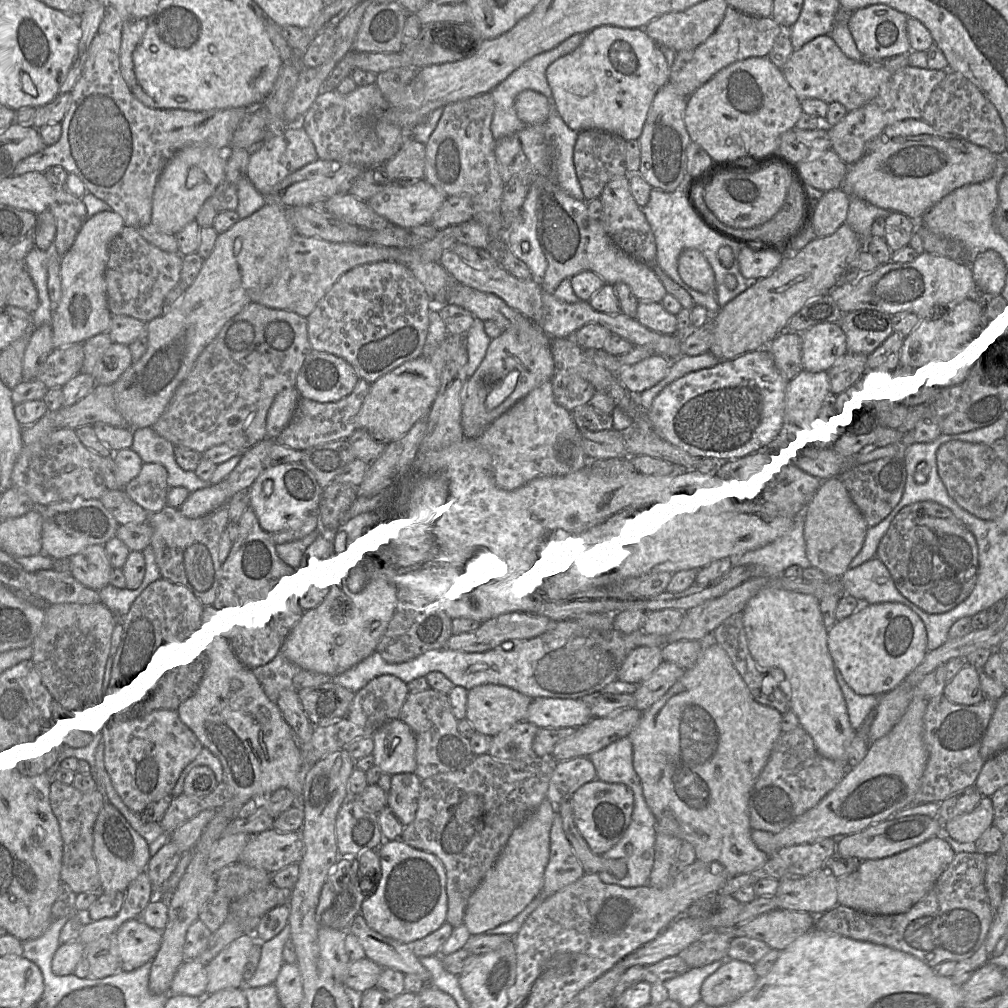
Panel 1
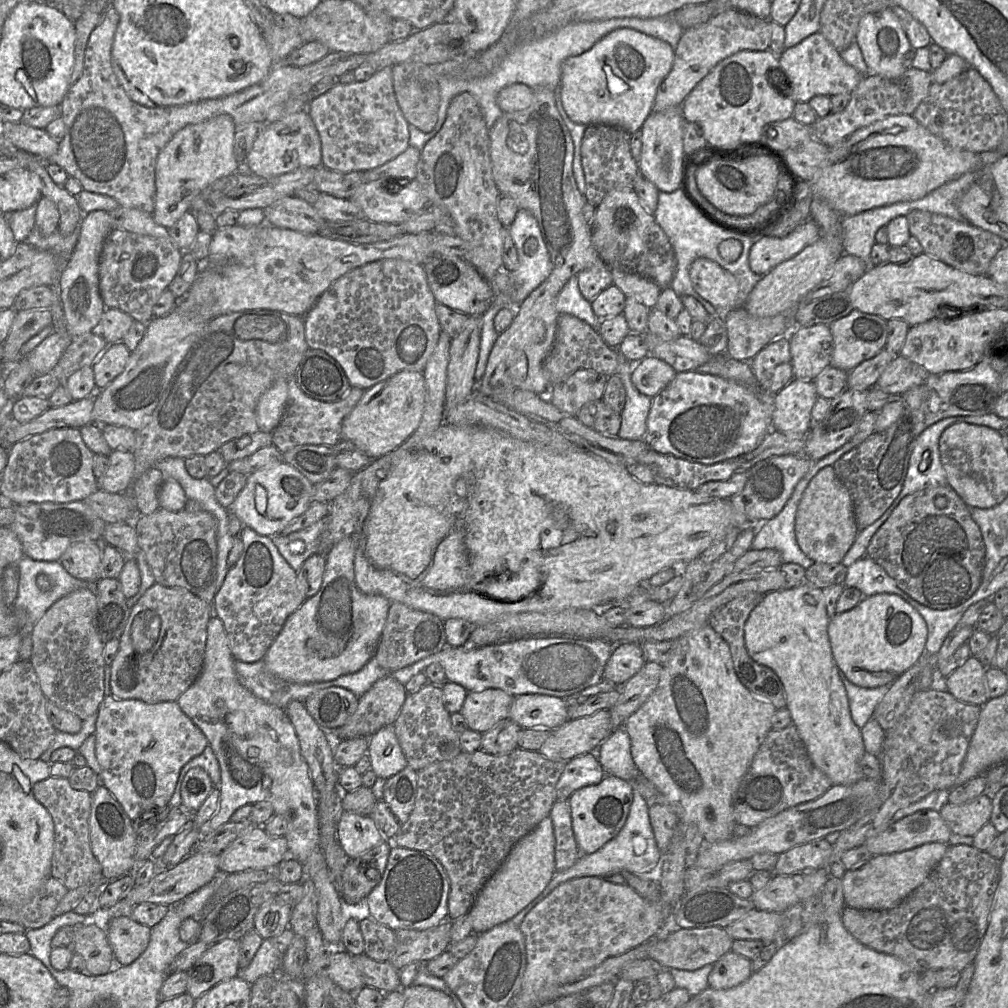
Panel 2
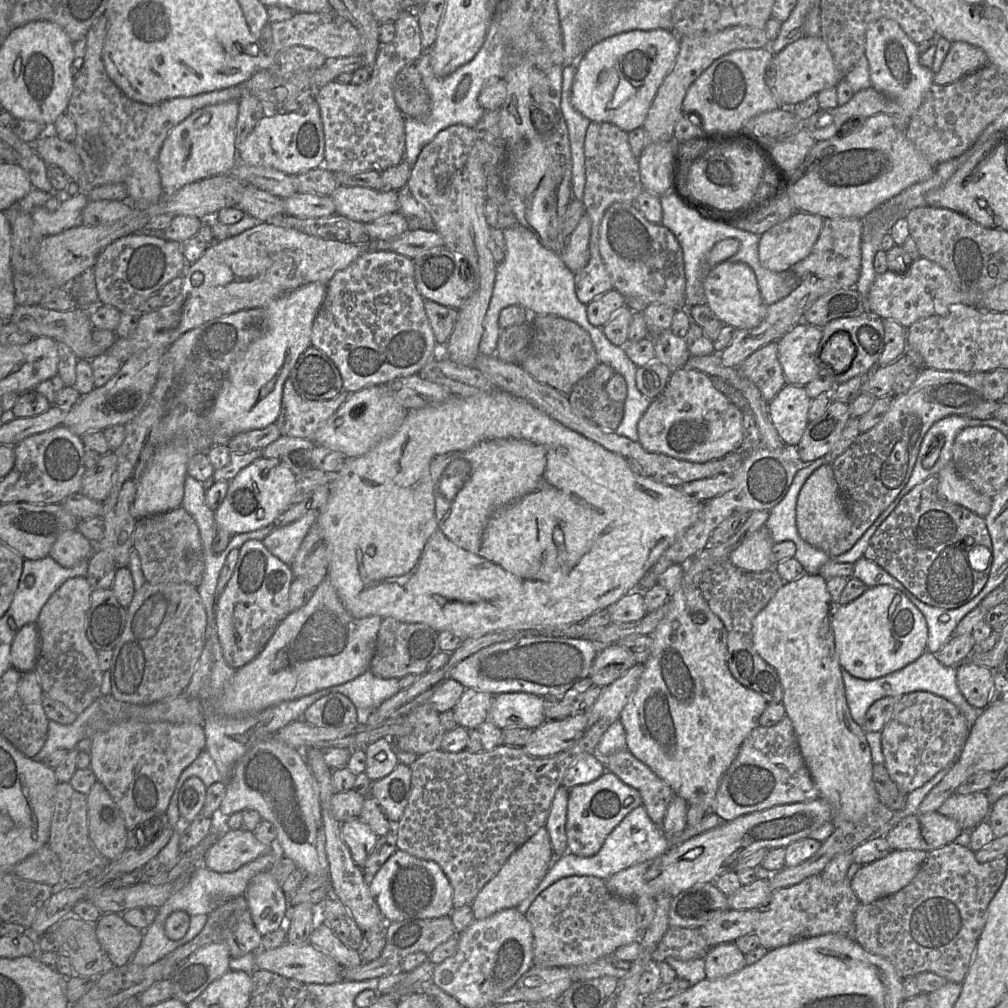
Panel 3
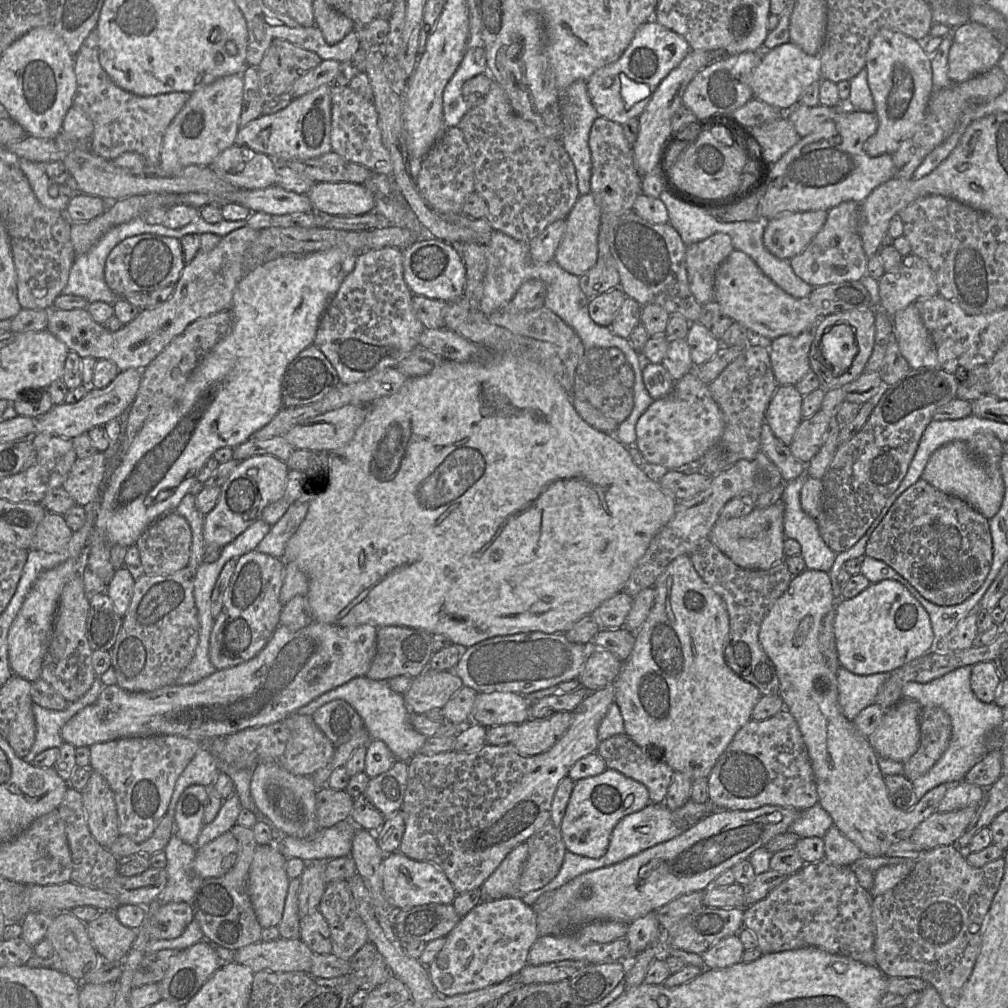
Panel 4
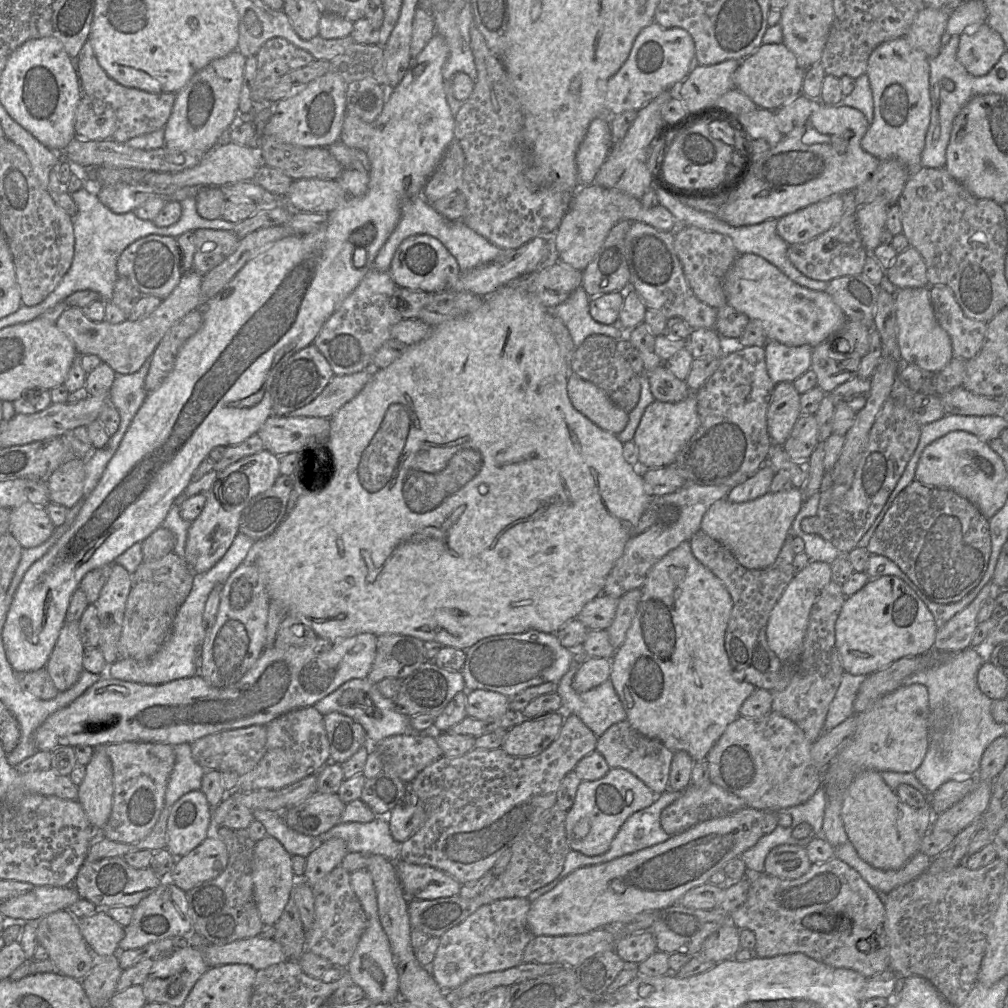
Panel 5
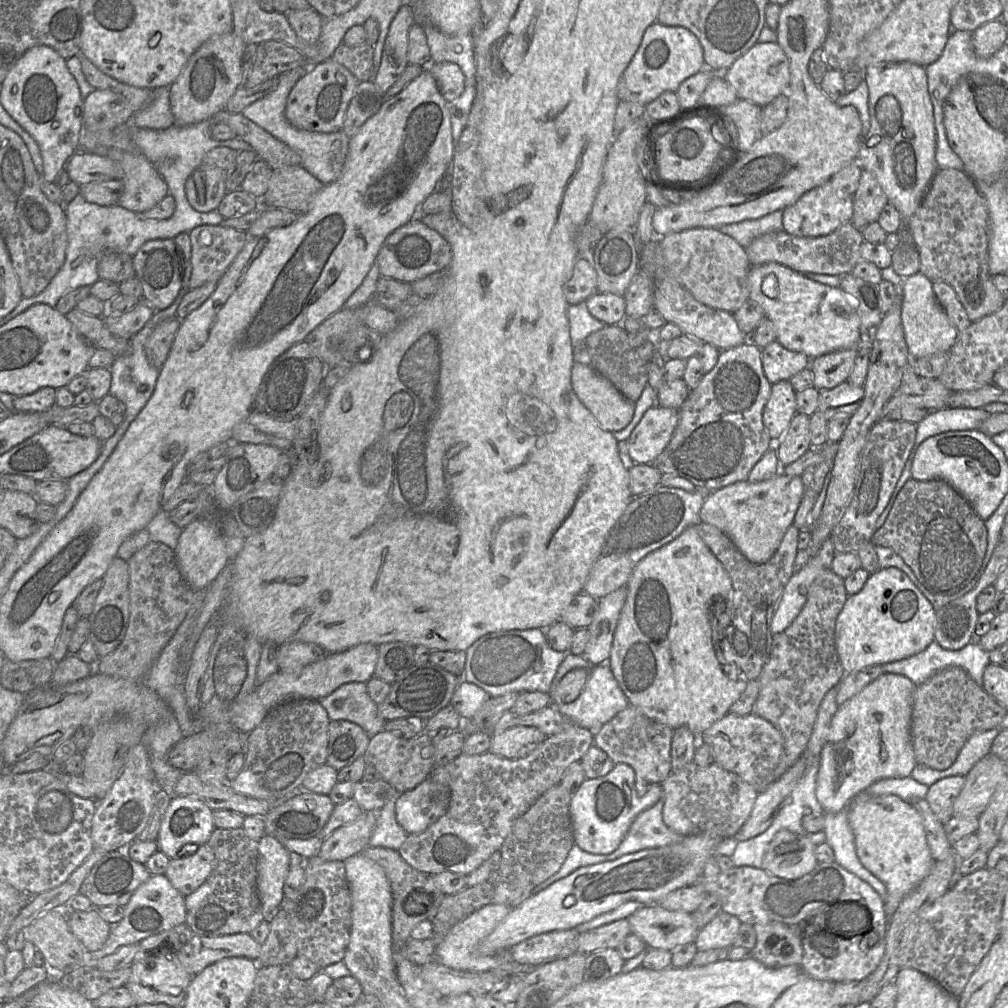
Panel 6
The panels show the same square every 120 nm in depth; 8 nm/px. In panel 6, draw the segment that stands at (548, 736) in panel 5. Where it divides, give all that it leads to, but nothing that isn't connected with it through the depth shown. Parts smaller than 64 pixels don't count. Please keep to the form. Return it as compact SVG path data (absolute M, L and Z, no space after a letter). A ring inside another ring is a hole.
M515 726L491 734L490 752L508 759L527 756L547 737L539 729L531 726Z

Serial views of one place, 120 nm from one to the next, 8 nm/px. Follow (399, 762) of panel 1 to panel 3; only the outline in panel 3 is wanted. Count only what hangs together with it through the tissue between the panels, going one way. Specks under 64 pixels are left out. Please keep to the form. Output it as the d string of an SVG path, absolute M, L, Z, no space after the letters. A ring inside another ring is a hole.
M380 738L365 748L365 772L371 781L378 781L389 775L397 766L395 747L389 738Z

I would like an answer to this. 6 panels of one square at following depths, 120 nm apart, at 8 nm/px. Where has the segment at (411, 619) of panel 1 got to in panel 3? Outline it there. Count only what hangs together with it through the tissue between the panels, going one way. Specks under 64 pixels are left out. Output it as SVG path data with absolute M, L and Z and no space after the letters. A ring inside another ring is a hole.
M392 617L383 618L377 634L376 651L369 666L370 671L384 679L400 679L408 674L423 675L428 662L441 651L438 635L439 632L424 623L404 623Z

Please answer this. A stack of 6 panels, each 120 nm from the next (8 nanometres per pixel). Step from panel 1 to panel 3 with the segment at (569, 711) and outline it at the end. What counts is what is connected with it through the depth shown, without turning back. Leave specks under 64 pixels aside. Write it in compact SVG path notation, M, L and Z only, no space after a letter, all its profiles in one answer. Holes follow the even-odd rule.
M526 692L502 693L493 696L489 721L500 729L535 729L546 721L546 699Z

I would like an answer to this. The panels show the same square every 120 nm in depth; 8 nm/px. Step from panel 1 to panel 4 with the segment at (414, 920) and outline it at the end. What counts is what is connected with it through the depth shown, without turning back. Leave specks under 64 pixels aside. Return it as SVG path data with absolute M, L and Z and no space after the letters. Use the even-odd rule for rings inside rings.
M400 852L385 856L382 862L383 890L396 910L408 910L425 904L452 904L456 897L445 873L431 862L416 861Z

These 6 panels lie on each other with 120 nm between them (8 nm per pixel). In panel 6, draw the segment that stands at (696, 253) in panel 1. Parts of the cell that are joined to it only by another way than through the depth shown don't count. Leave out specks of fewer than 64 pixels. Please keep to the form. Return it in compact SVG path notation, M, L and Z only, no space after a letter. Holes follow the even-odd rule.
M782 264L751 266L749 299L759 304L774 325L776 341L786 349L813 359L838 350L856 349L860 342L858 301L840 287L830 287L805 277Z

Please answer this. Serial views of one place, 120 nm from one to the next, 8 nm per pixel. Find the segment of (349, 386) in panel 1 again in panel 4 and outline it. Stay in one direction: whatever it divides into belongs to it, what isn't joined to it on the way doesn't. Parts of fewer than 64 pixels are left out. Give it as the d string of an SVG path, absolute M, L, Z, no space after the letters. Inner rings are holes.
M311 344L301 351L285 370L281 383L282 407L317 402L338 383L339 378L332 364Z

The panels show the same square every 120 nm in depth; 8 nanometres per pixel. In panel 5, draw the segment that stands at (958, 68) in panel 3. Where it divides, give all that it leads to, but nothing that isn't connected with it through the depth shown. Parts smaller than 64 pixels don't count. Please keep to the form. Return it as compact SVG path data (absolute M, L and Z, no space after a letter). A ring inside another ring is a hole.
M984 23L959 35L957 59L973 76L987 74L1006 51L1001 35Z

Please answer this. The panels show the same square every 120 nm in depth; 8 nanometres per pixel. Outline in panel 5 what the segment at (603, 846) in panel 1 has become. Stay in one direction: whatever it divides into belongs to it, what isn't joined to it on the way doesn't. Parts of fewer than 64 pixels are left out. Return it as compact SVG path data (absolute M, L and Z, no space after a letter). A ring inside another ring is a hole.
M612 768L598 780L582 781L566 816L566 838L570 849L586 856L604 854L627 818L649 807L657 796L634 774L622 768Z

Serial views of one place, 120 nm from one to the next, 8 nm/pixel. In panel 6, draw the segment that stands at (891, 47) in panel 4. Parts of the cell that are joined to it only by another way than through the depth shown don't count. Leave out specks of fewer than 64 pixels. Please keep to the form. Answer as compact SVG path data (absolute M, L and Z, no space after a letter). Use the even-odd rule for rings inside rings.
M907 61L879 62L868 66L863 71L863 78L868 85L870 129L860 143L858 162L863 169L870 171L875 176L889 203L899 211L902 218L902 228L900 229L902 241L910 241L905 223L920 206L939 169L935 159L936 132L933 106L928 93L926 69L921 65Z

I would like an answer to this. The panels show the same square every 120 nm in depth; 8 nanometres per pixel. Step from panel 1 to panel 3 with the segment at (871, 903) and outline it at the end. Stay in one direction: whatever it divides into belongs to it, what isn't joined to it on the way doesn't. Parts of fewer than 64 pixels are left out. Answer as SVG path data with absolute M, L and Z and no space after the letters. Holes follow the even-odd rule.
M892 850L886 857L862 866L850 886L861 904L872 903L907 886L927 856L922 850Z

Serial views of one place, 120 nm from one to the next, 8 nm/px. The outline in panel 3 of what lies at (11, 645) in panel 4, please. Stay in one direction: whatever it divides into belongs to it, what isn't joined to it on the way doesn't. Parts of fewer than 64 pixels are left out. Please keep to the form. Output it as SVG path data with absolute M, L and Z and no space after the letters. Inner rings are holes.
M36 623L24 625L11 646L11 666L22 672L34 671L38 659L39 632Z

